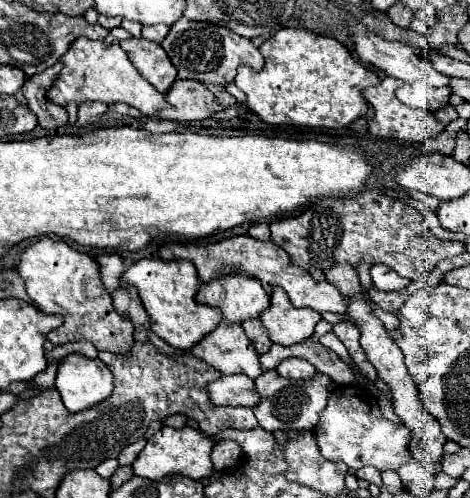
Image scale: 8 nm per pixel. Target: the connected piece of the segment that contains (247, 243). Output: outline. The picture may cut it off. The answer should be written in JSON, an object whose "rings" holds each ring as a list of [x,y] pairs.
{"rings":[[[233,236],[213,244],[165,244],[161,246],[159,254],[165,260],[175,258],[193,262],[201,282],[211,282],[219,276],[245,274],[257,278],[267,294],[271,294],[275,286],[281,286],[289,294],[289,300],[295,308],[311,308],[315,312],[337,312],[337,314],[345,314],[347,308],[347,298],[343,298],[339,290],[335,290],[335,286],[331,286],[329,282],[315,282],[311,274],[303,274],[303,270],[291,266],[287,252],[275,246],[273,242],[259,242],[253,240],[251,236]]]}

